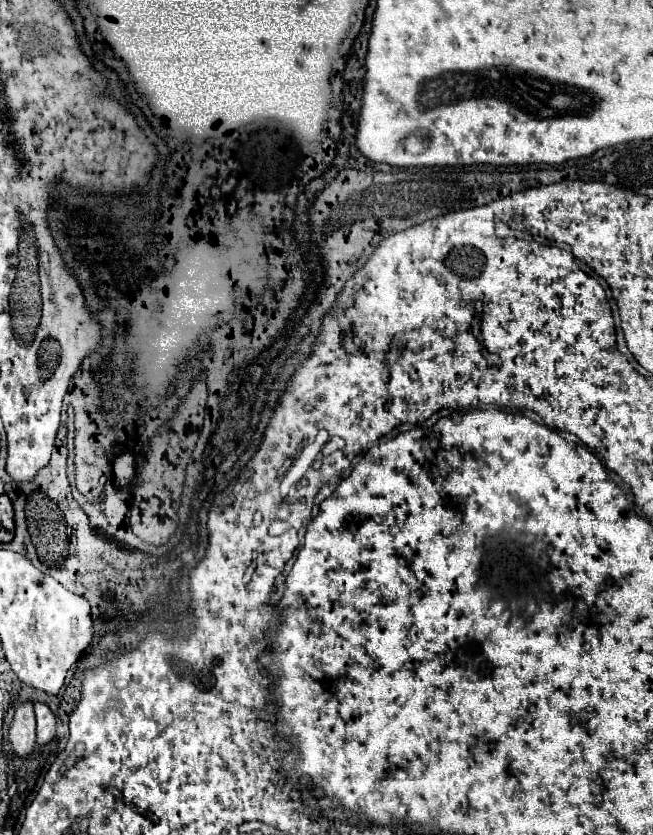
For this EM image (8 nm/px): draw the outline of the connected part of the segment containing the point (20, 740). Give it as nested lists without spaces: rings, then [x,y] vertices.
[[[19,703],[9,727],[9,741],[19,757],[27,757],[35,747],[35,711],[33,703]]]

